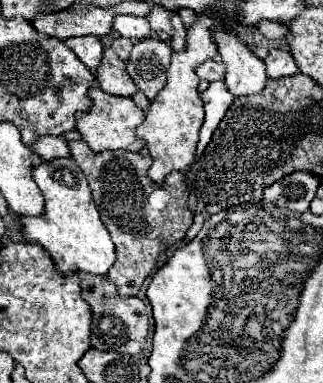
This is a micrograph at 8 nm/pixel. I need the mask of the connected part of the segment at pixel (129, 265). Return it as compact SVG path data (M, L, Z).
M70 141L72 159L86 175L92 197L98 205L102 221L110 231L110 237L116 245L118 261L108 271L108 279L118 285L122 297L136 295L152 275L160 255L184 239L184 233L192 225L192 213L186 205L188 191L184 183L184 173L170 173L164 185L156 185L148 179L146 171L152 163L150 155L132 153L132 151L102 151L94 153L84 141Z

